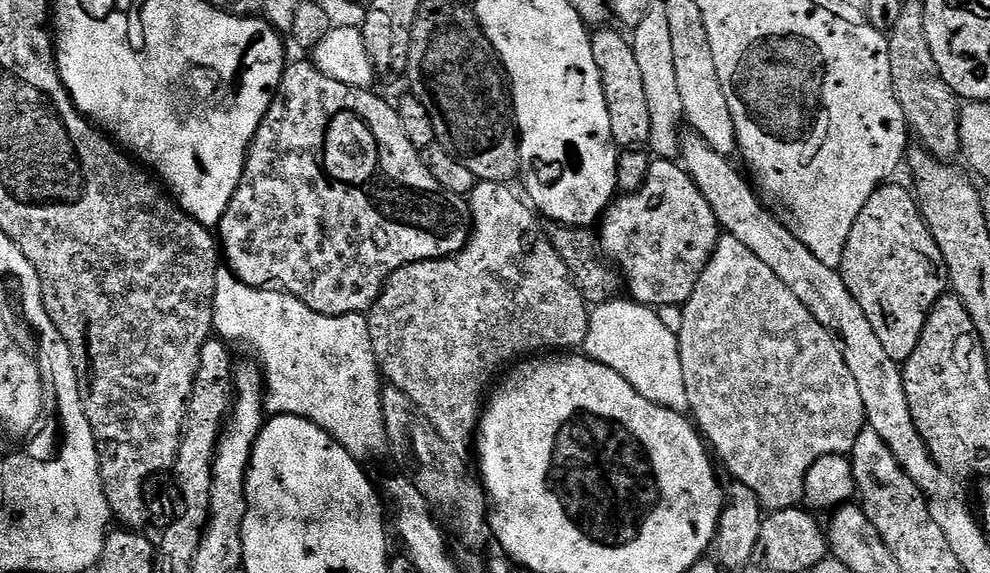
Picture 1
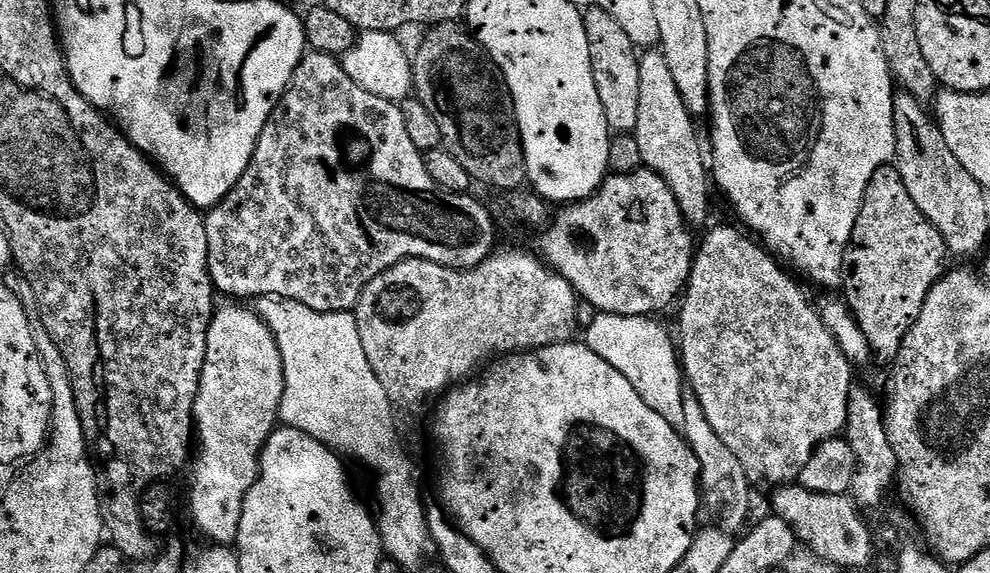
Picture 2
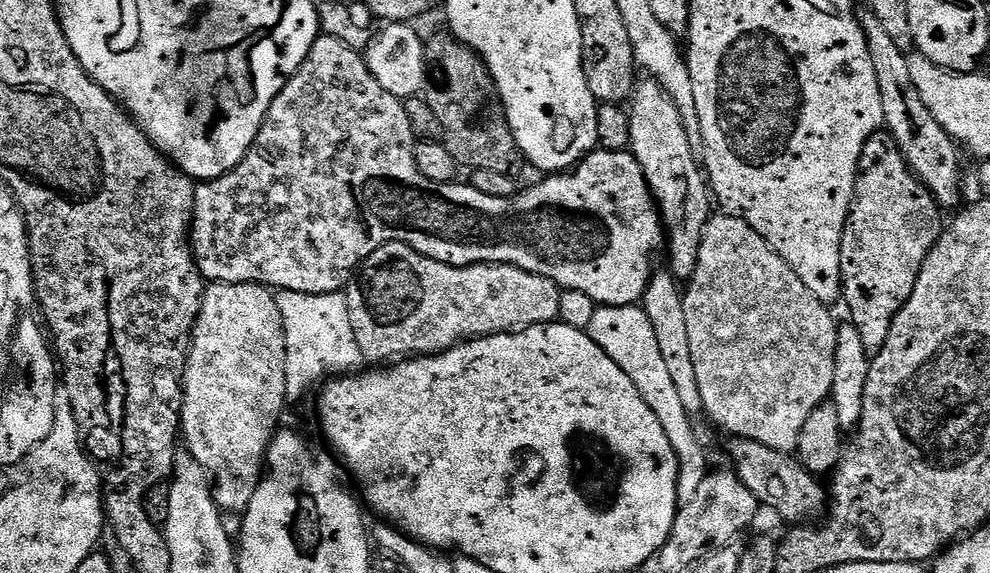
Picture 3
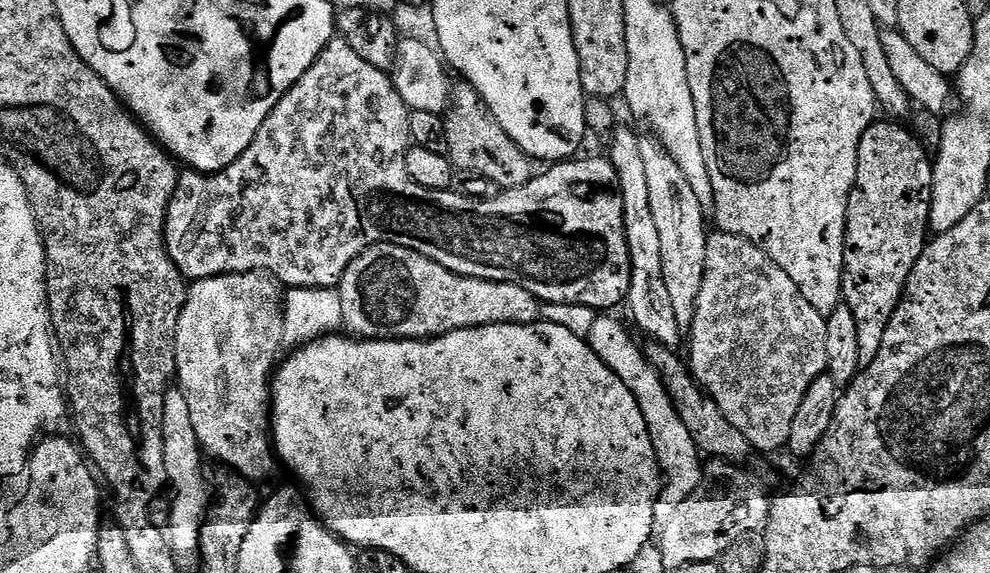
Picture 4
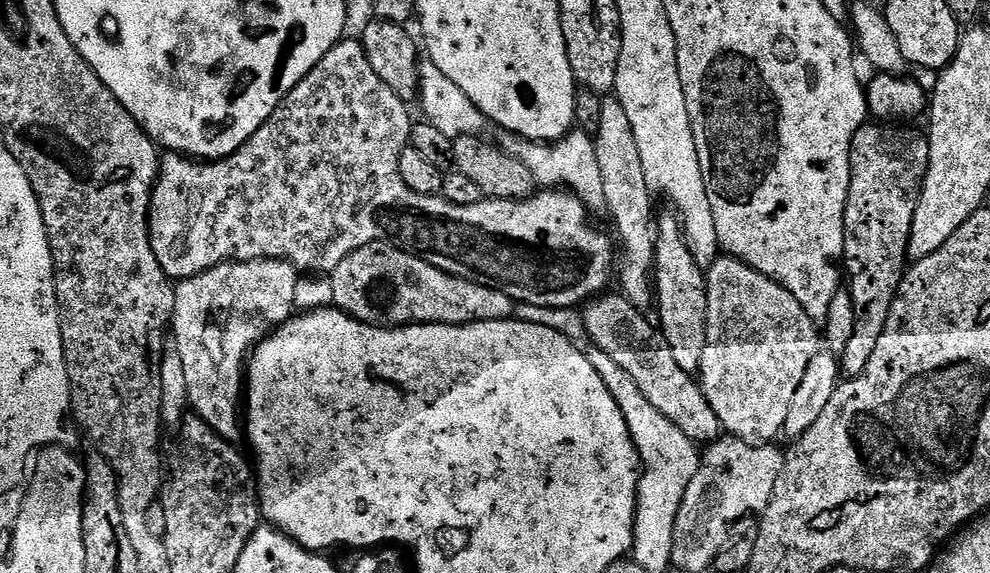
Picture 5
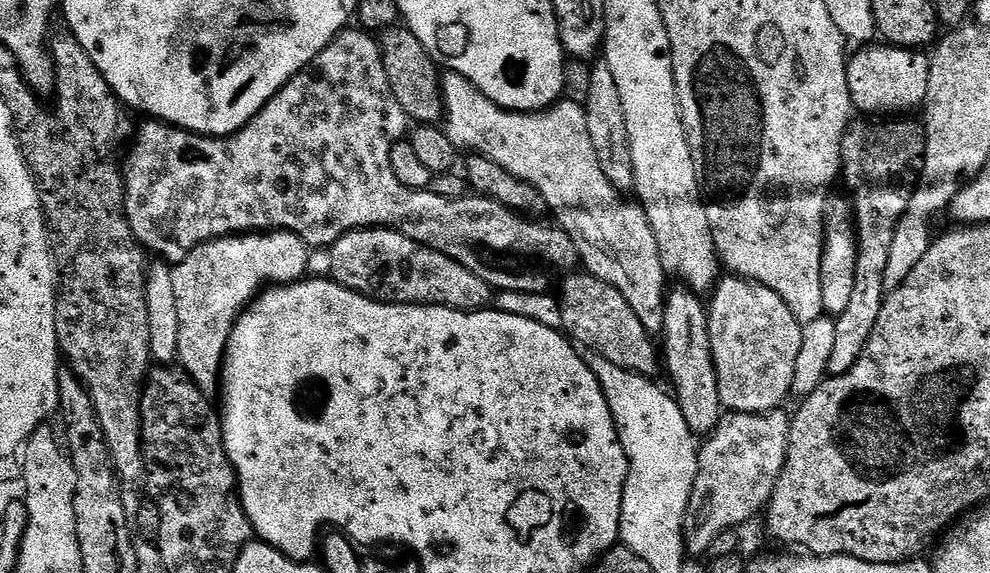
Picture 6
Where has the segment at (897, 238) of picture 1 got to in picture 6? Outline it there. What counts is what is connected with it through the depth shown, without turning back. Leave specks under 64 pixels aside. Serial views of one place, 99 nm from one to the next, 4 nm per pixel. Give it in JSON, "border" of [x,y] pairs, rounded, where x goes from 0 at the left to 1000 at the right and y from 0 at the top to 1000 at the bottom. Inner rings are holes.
{"border":[[[869,206],[866,216],[865,211],[858,215],[853,229],[848,284],[852,319],[857,319],[861,333],[859,361],[865,394],[867,464],[859,534],[843,553],[842,614],[838,618],[836,656],[849,656],[861,644],[873,614],[879,583],[883,583],[887,548],[895,522],[893,480],[895,457],[899,457],[899,422],[903,422],[903,401],[911,373],[915,373],[921,333],[929,314],[934,262],[933,225],[921,206],[893,206],[888,213]]]}

